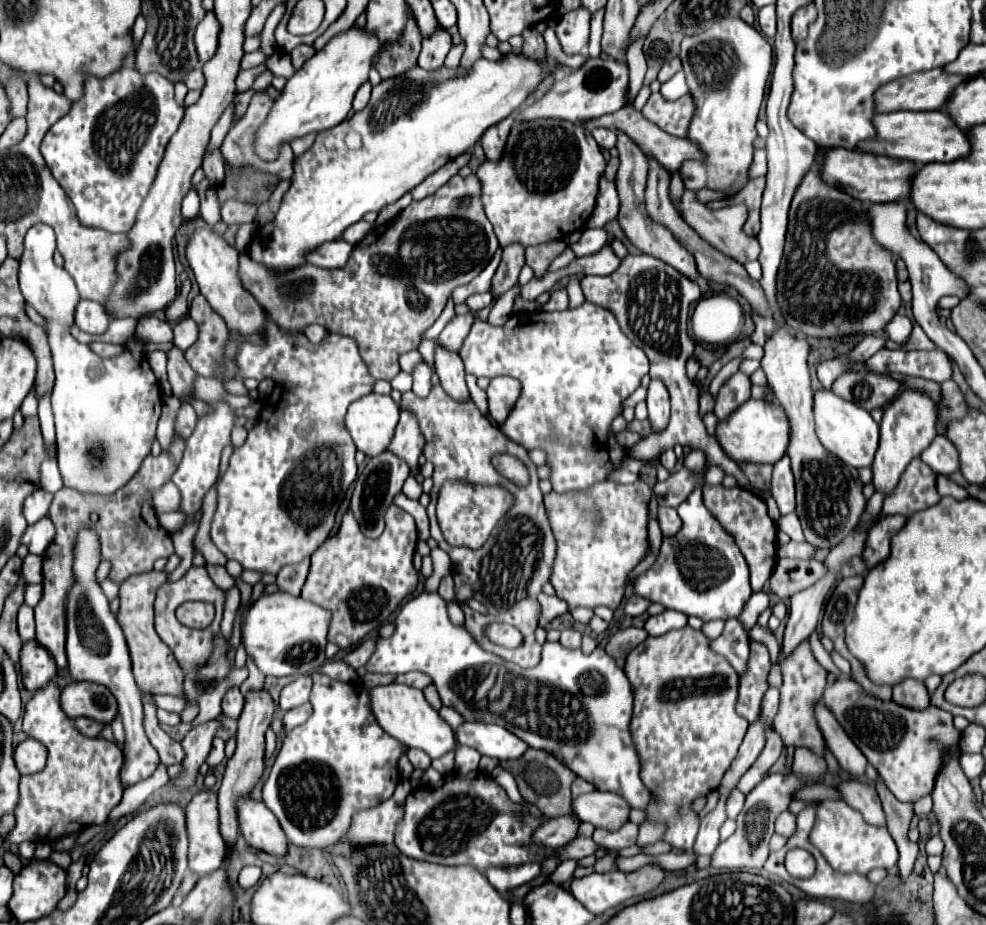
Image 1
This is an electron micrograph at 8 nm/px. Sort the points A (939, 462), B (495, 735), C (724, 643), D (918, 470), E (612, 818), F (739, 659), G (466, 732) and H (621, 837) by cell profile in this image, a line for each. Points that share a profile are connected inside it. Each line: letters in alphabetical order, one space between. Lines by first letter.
A
B G
C F
D
E
H

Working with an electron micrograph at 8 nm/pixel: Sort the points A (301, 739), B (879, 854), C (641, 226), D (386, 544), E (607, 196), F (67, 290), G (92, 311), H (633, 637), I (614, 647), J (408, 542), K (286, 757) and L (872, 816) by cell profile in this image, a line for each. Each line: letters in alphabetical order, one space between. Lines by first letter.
A K
B
C
D J
E
F
G
H I
L

